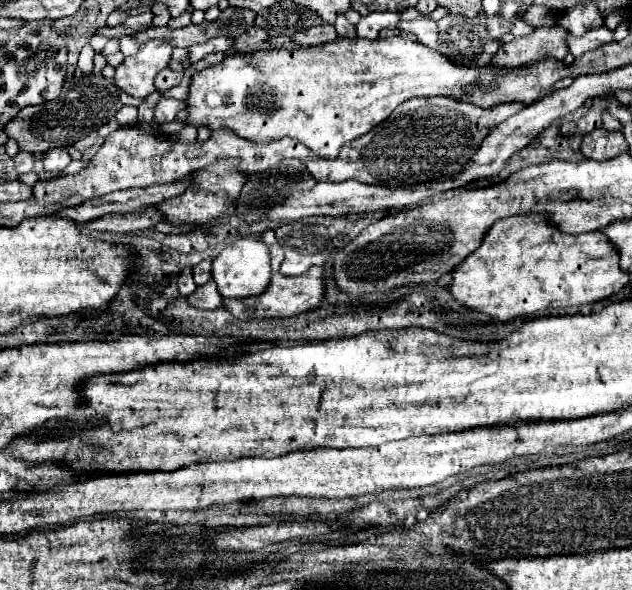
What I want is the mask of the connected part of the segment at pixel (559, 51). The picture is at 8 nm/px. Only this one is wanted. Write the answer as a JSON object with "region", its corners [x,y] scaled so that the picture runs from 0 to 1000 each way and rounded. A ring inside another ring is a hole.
{"region":[[[886,44],[873,47],[851,47],[845,58],[813,66],[793,76],[778,95],[778,112],[791,115],[816,115],[829,105],[842,105],[851,98],[861,98],[864,92],[873,92],[880,102],[892,102],[899,92],[896,81],[896,51]]]}

